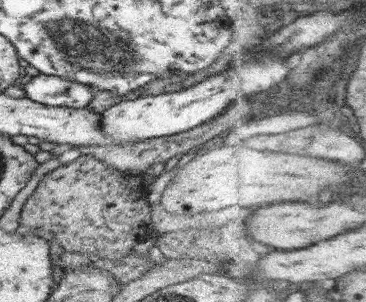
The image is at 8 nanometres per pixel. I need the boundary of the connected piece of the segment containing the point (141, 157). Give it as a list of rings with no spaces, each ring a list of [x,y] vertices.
[[[157,137],[134,141],[134,143],[125,144],[125,146],[58,144],[53,151],[62,153],[72,148],[78,150],[81,155],[90,154],[119,170],[138,174],[145,172],[146,168],[155,163],[172,164],[174,162],[173,156],[180,152],[179,144],[181,142],[175,138]]]

